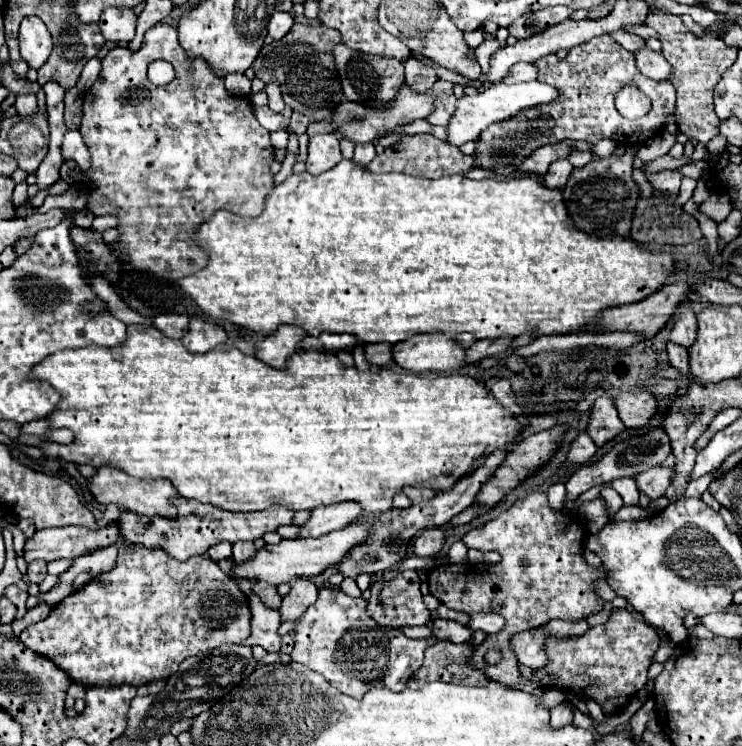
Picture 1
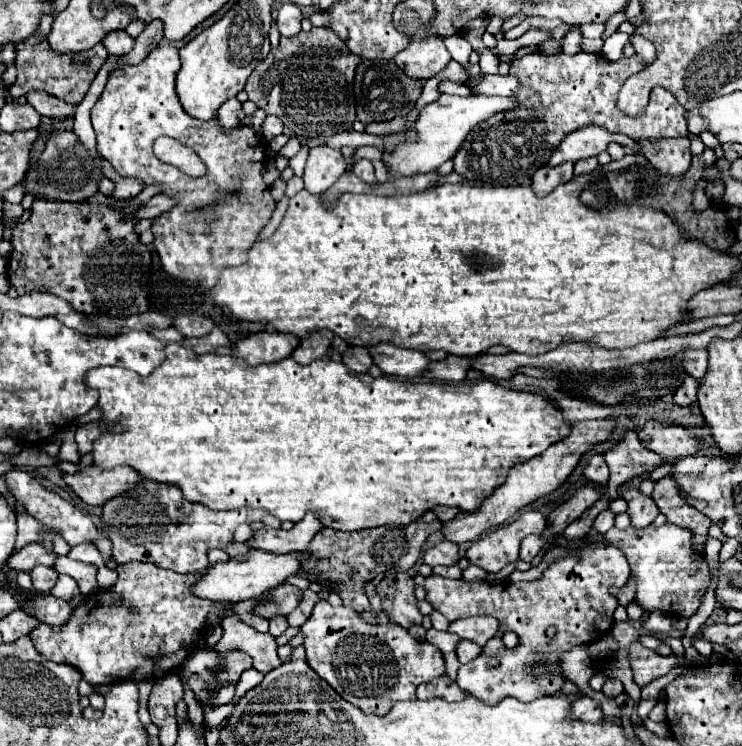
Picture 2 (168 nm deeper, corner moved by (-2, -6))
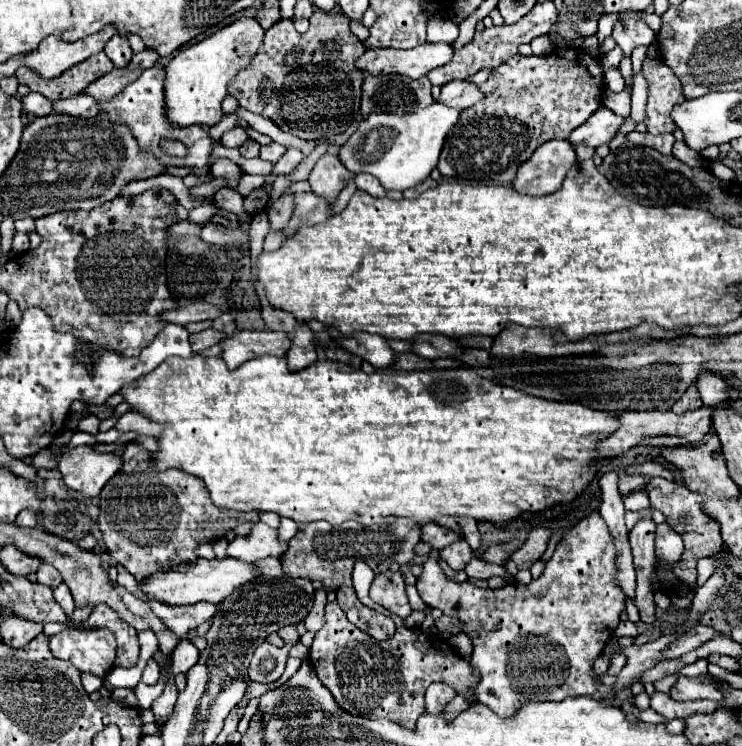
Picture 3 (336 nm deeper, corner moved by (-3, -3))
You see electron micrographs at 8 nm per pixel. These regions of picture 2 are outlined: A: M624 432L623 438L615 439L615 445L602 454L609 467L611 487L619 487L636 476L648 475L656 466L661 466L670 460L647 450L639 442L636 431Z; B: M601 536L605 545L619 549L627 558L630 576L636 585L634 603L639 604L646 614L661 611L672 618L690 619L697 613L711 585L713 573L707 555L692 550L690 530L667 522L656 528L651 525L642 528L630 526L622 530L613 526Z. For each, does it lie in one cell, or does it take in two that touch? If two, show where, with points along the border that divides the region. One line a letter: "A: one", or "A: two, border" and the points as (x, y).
A: one
B: one

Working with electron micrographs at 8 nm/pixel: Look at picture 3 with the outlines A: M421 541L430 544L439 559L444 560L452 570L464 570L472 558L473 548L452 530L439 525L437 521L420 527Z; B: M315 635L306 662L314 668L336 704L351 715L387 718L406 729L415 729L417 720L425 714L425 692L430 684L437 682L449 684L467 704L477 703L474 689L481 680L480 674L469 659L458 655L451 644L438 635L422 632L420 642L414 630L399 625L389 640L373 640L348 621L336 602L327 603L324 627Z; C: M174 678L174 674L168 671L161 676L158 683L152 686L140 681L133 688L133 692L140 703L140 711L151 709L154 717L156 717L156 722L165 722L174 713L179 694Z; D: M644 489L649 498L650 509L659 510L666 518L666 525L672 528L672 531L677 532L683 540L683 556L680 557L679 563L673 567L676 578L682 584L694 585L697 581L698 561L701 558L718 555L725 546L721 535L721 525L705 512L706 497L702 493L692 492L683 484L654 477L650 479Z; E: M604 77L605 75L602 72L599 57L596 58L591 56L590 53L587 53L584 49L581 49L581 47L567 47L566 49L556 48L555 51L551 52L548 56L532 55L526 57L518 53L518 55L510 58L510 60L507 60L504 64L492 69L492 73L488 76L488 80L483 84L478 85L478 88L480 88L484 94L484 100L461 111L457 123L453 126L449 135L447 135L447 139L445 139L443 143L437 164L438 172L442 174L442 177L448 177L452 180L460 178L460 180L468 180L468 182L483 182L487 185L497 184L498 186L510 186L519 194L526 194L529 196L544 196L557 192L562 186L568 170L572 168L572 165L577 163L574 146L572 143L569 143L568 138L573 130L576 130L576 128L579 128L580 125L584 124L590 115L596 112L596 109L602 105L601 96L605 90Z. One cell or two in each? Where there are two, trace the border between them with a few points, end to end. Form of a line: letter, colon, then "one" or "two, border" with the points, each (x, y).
A: two, border (461, 538), (447, 545), (434, 552)
B: one
C: two, border (164, 675), (162, 691), (150, 704), (151, 708)
D: one
E: two, border (567, 139), (552, 138), (542, 143), (518, 167), (510, 185)

